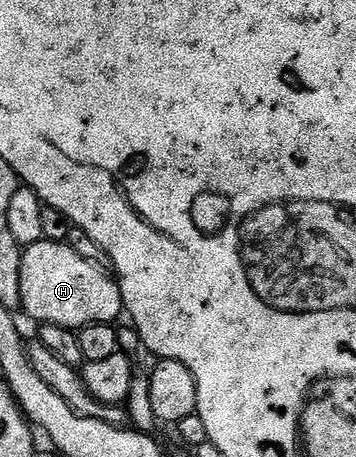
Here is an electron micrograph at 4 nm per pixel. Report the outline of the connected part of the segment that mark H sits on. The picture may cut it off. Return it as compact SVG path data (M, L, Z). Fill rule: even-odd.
M44 238L40 243L29 245L23 251L21 297L21 311L29 318L36 319L36 324L39 325L78 329L90 323L114 324L115 318L124 314L123 294L119 292L118 282L107 271L89 265L89 261L85 261L85 257L81 257L67 243L51 243Z

